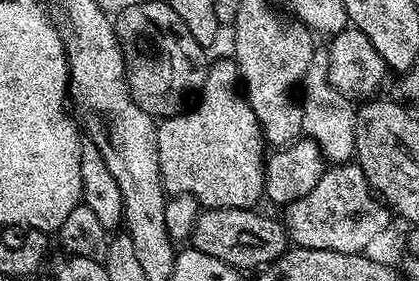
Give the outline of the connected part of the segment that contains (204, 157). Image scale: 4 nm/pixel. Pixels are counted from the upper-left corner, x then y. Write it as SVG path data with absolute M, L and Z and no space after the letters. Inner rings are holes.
M241 96L198 98L180 116L160 120L156 129L158 138L158 166L165 193L173 196L218 196L218 180L232 180L232 163L248 164L248 120L254 119L254 110Z

